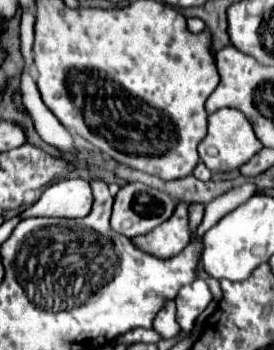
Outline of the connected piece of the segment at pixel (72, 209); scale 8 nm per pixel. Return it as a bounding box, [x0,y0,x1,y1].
[20,178,92,218]

